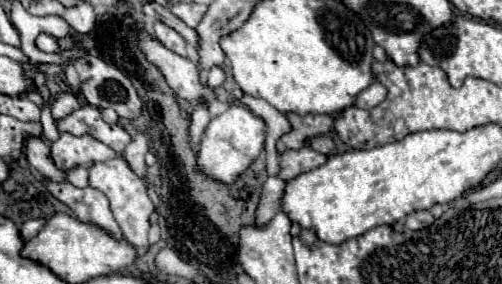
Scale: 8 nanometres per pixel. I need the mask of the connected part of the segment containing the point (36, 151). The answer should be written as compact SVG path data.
M28 137L24 143L24 153L28 163L44 177L54 177L54 181L64 181L66 173L56 169L50 157L50 145L40 137Z

